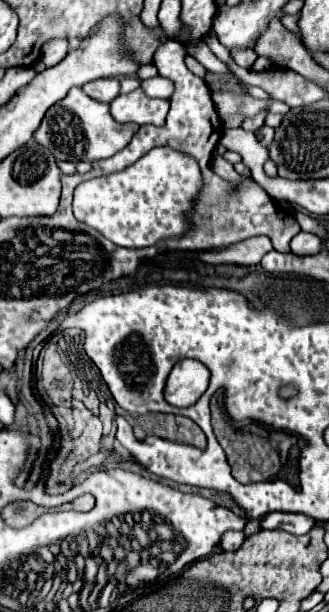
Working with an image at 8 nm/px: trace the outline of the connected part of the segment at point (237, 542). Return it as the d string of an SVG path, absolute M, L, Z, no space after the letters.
M227 531L227 533L223 535L219 547L221 547L223 551L237 551L237 549L241 547L243 539L245 539L245 533L243 533L243 531Z

